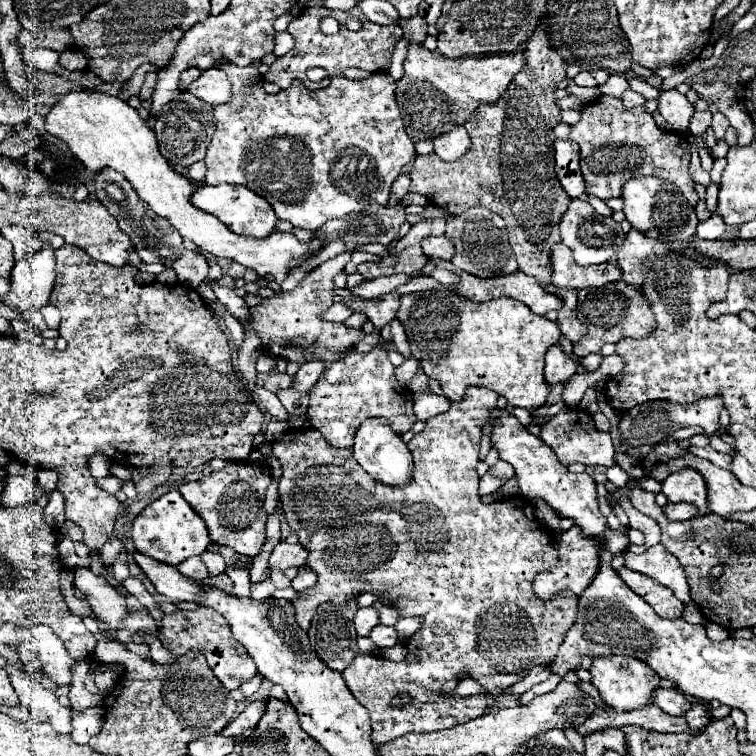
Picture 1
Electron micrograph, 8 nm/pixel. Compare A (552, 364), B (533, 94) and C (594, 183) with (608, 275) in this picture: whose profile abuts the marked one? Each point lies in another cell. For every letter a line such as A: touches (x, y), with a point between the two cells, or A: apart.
A: apart
B: touches (551, 261)
C: apart

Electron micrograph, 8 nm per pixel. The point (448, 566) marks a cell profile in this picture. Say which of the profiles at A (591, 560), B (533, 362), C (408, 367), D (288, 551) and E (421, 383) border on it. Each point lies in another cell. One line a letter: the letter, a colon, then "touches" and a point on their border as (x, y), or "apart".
A: touches (559, 593)
B: touches (475, 386)
C: apart
D: touches (307, 551)
E: apart

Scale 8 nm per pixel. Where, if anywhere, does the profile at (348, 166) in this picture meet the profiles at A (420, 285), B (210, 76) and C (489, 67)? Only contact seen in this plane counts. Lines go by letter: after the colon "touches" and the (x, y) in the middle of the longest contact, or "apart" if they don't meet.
A: apart
B: touches (229, 82)
C: touches (401, 115)

